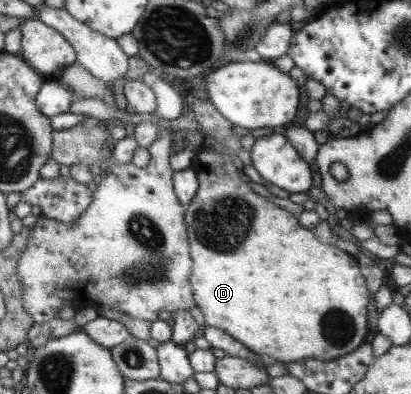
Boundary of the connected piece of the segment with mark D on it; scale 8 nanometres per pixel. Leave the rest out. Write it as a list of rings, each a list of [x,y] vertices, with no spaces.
[[[194,96],[191,104],[194,120],[203,135],[218,144],[202,148],[193,155],[190,168],[197,174],[197,189],[183,213],[192,260],[189,282],[204,325],[221,329],[250,352],[268,355],[276,362],[297,362],[306,357],[326,361],[354,351],[370,330],[366,322],[370,293],[356,258],[336,246],[318,241],[292,214],[256,194],[244,183],[227,155],[236,154],[241,148],[239,137],[231,131],[231,124],[208,100]]]

